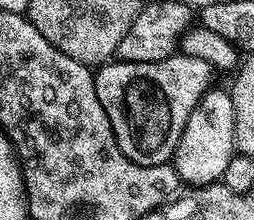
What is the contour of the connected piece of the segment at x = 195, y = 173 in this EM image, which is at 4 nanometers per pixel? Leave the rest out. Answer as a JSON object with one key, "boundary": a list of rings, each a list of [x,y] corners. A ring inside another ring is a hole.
{"boundary":[[[211,88],[196,104],[192,116],[188,116],[188,124],[180,136],[172,165],[183,183],[191,187],[209,186],[222,179],[224,168],[228,168],[228,160],[232,160],[235,152],[234,105],[225,89]]]}

